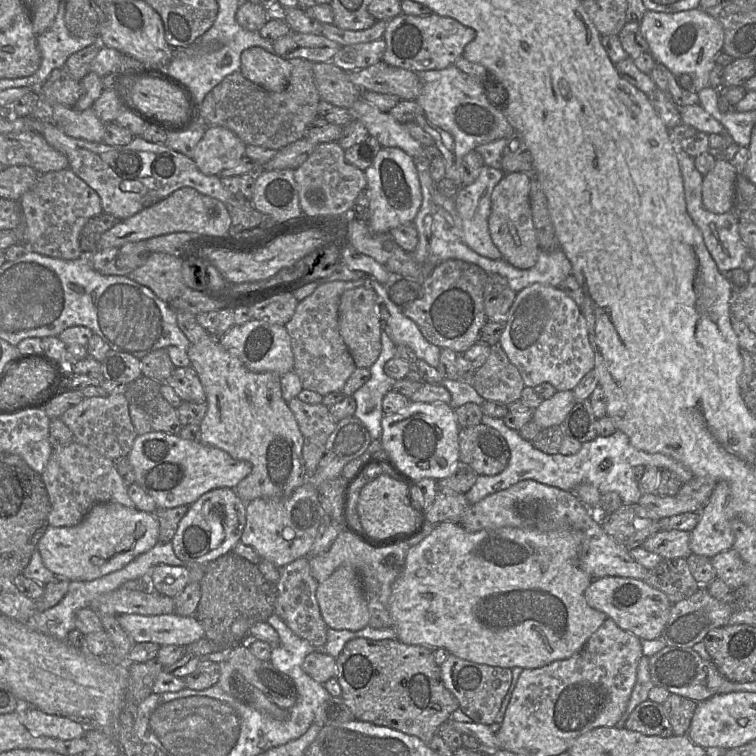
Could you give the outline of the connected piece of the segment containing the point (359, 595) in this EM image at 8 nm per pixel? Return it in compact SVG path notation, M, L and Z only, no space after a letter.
M341 565L325 581L319 583L316 598L321 616L331 629L358 631L369 623L370 616L360 577L349 565Z

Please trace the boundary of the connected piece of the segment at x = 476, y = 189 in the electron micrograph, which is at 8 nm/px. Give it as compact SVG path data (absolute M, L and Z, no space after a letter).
M484 166L478 178L460 188L455 196L455 207L462 220L464 243L480 256L491 260L503 259L491 239L488 218L493 189L504 175L502 170Z

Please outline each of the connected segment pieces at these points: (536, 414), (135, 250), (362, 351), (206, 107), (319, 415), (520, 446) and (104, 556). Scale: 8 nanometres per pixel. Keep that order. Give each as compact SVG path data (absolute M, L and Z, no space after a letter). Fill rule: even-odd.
M557 391L554 396L543 400L541 404L534 409L531 420L541 429L560 426L576 403L572 391Z
M146 241L126 243L119 248L117 256L99 272L102 275L127 276L142 266L150 254Z
M359 287L345 291L340 297L338 308L339 332L354 360L356 368L370 368L381 353L380 312L376 304L377 294L372 288Z
M302 58L290 59L292 73L286 89L279 93L268 92L259 85L245 78L242 73L236 71L226 76L215 86L199 104L196 120L206 127L224 127L232 131L246 146L253 145L275 151L302 139L309 125L318 118L318 105L321 101L316 88L313 63Z
M295 397L288 402L288 406L304 439L302 457L307 480L307 476L315 473L336 424L329 414L329 409L322 403L311 405Z
M483 415L481 423L497 430L503 436L510 449L510 459L507 467L501 473L493 476L478 475L475 484L465 493L471 505L490 494L505 490L528 479L571 492L581 483L590 483L601 494L616 492L624 504L637 504L643 495L634 473L634 469L639 465L670 470L679 477L683 484L694 478L690 469L671 457L636 449L631 445L628 436L619 430L616 430L611 436L598 435L594 440L582 443L581 449L576 454L562 455L557 453L551 455L536 449L531 442L523 439L518 431L507 427L503 419ZM607 459L611 461L611 466L608 469L602 469L601 463Z
M114 502L94 505L85 518L76 526L48 526L37 544L43 564L56 576L64 576L71 581L91 581L126 566L137 556L147 552L159 542L159 521L155 513L128 508Z

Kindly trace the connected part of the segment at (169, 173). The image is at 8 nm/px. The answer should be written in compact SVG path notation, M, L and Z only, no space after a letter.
M49 118L44 119L43 129L40 134L49 145L68 158L69 169L99 195L103 212L119 220L124 220L135 215L183 187L193 188L199 193L218 199L223 203L228 202L229 199L233 197L233 195L223 187L219 175L205 175L199 171L193 159L170 149L165 144L147 142L141 136L134 136L133 140L124 146L109 146L102 142L89 142L67 136Z

